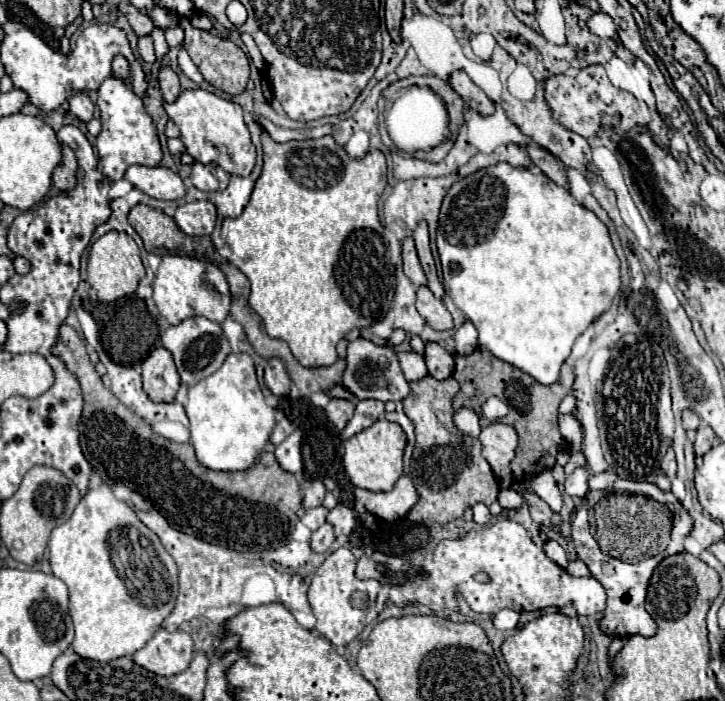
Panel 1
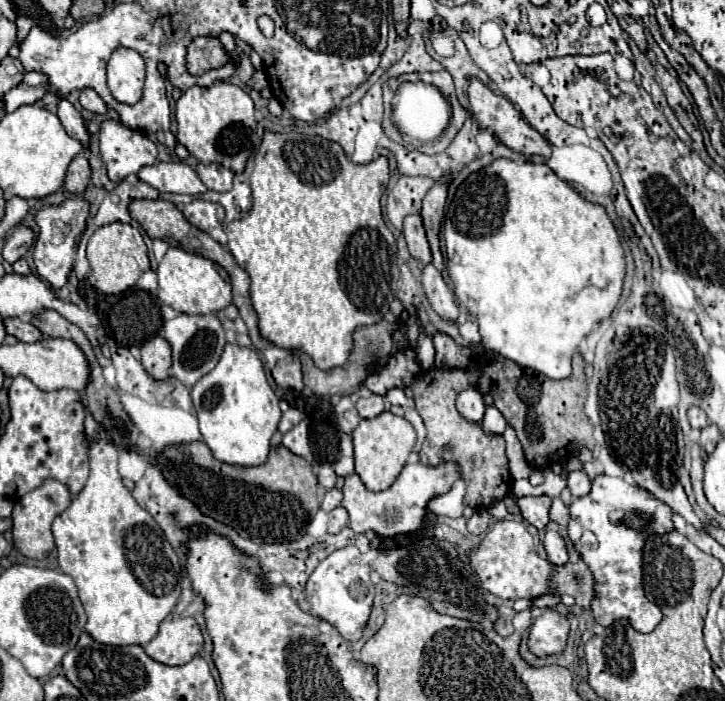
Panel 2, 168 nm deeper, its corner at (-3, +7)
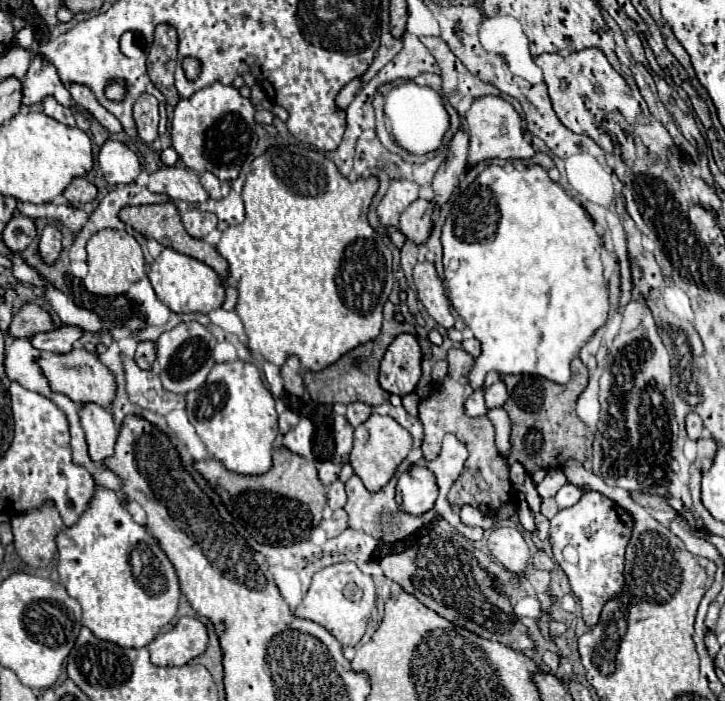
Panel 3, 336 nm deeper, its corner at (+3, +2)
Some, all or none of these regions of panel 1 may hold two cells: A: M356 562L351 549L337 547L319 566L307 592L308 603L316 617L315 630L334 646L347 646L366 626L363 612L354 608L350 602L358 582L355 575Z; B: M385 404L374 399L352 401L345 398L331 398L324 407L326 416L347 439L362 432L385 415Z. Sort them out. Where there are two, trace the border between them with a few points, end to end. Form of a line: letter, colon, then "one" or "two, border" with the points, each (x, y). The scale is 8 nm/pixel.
A: one
B: two, border (355, 401), (351, 418), (341, 431)

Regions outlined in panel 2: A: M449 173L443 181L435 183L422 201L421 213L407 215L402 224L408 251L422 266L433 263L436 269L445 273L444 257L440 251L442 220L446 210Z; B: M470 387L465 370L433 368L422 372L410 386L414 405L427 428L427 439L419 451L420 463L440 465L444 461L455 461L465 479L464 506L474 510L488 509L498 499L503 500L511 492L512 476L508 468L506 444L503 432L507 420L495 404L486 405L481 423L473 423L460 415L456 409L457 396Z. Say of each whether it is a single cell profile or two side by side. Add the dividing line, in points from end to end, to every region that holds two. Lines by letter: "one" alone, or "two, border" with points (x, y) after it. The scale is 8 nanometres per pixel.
A: two, border (421, 213), (426, 238), (432, 262)
B: two, border (481, 423), (485, 431), (495, 432), (501, 436)

